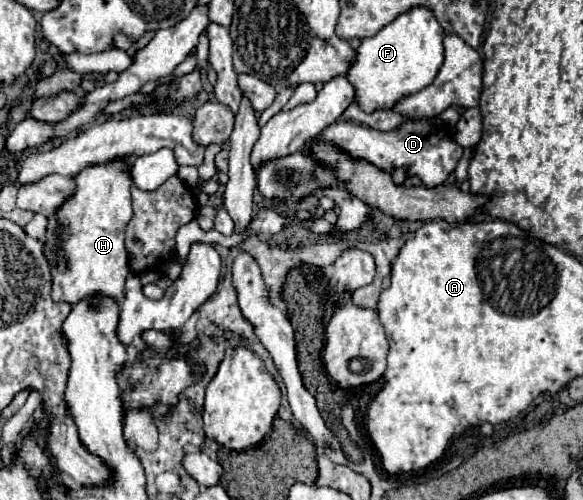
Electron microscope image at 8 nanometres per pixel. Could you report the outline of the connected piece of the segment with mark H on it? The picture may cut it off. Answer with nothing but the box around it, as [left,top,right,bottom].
[44,159,132,305]

